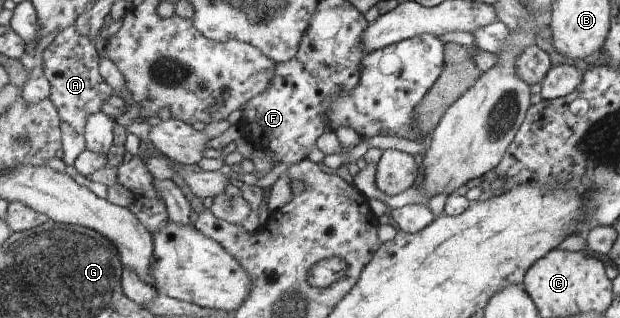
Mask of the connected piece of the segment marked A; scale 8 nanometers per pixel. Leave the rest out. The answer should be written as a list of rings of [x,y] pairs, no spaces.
[[[75,25],[62,30],[43,52],[43,71],[51,83],[51,102],[62,118],[62,160],[66,167],[74,166],[75,160],[85,152],[85,126],[91,114],[99,112],[106,100],[114,94],[111,86],[99,72],[101,56],[94,41],[79,34]]]

